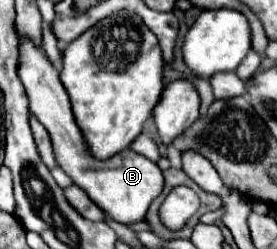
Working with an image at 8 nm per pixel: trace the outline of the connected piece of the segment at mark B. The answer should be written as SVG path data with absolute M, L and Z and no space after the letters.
M20 40L20 68L18 74L24 82L26 94L30 98L30 110L32 114L46 126L52 146L54 146L54 156L58 166L72 178L76 186L80 186L92 202L98 204L106 212L108 218L122 222L122 224L134 224L142 222L146 218L146 212L152 204L154 198L160 196L164 188L164 178L162 170L158 168L156 162L144 158L142 154L136 154L132 150L122 150L114 154L114 158L106 160L96 160L90 156L90 150L86 146L86 140L82 136L82 130L78 128L72 106L68 100L68 94L64 90L64 84L60 80L60 74L56 68L48 62L46 54L36 48L32 42L22 42Z

